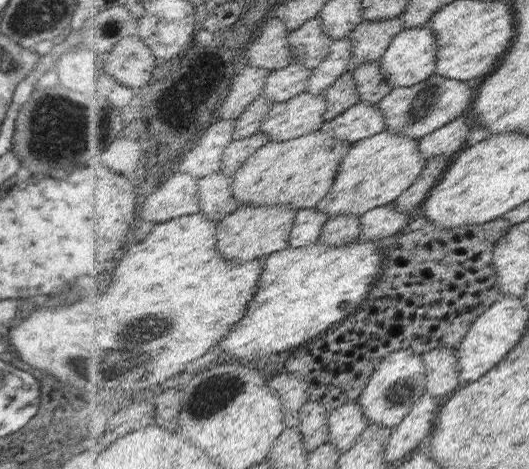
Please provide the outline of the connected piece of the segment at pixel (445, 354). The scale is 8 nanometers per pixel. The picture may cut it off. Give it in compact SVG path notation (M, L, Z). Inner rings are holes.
M437 348L425 355L428 388L441 403L443 408L448 402L448 395L464 387L460 370L460 351L453 348Z

